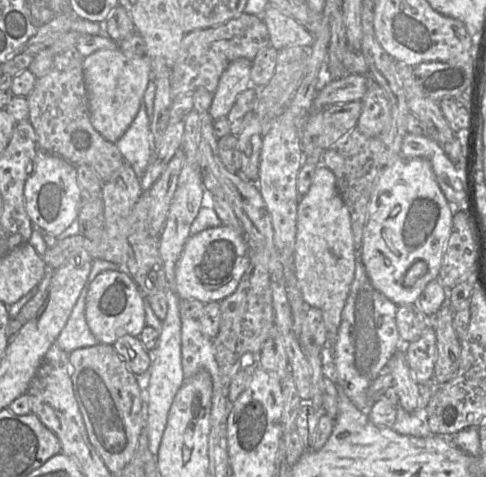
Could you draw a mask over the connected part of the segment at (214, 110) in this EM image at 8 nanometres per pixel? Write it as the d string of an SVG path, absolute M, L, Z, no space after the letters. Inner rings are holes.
M239 58L231 62L222 73L213 93L209 114L213 121L227 117L238 96L251 85L252 61Z

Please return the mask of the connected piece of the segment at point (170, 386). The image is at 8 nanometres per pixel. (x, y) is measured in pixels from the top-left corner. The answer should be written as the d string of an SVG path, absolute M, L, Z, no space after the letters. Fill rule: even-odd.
M167 289L165 291L167 300L167 314L163 321L160 321L152 311L147 299L144 297L145 323L146 326L154 328L159 337L156 347L148 351L151 358L151 365L146 374L140 378L142 381L142 390L144 391L147 403L147 435L148 447L150 452L156 457L161 439L167 424L168 413L173 403L174 397L180 387L185 382L182 368L181 353L181 319L179 312L179 297L175 290Z

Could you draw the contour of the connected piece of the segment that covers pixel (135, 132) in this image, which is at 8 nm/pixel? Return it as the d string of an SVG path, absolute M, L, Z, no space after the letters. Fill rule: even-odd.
M143 99L133 122L115 144L125 162L140 179L154 151L153 135Z

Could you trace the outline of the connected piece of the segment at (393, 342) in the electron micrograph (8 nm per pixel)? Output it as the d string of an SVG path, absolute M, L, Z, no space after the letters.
M357 257L355 275L350 287L345 306L341 315L341 323L336 338L331 344L327 344L321 349L323 375L330 378L334 383L338 382L348 388L348 383L355 387L364 387L363 391L355 394L355 399L359 402L356 405L362 411L368 409L366 391L370 384L386 368L394 353L403 347L403 341L399 335L396 324L397 305L376 290L371 284L366 269L361 259Z

